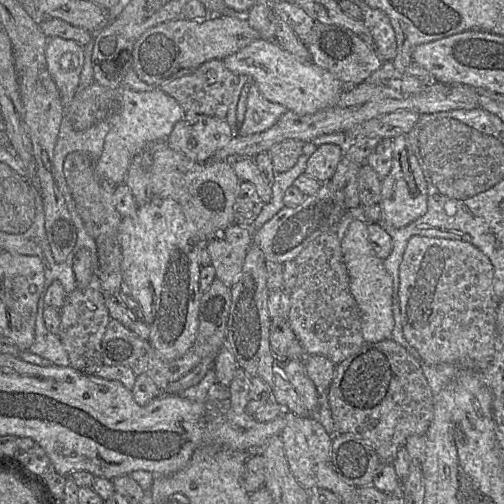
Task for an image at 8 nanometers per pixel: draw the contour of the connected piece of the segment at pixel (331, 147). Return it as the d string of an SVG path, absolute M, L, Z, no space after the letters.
M324 144L308 158L304 174L323 183L330 181L345 151L336 144Z

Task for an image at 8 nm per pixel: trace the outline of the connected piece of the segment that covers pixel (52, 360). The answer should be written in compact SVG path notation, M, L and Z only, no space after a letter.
M42 297L38 302L34 341L28 350L21 351L20 359L41 367L69 366L69 357L59 336L51 333L45 326L43 318L45 307Z

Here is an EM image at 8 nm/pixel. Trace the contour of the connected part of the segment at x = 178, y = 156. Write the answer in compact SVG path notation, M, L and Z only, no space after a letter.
M169 147L156 150L152 158L151 182L154 197L177 202L203 243L233 224L233 208L242 181L232 165L226 161L196 162Z

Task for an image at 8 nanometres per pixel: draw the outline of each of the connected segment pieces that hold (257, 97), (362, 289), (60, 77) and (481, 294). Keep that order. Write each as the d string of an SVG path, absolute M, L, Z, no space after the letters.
M249 80L245 116L239 118L238 127L234 133L251 135L263 132L272 127L288 110L284 106L268 101L260 93L257 84Z
M361 216L353 220L342 240L341 248L349 275L349 288L361 313L362 334L365 343L377 343L390 339L395 325L392 302L393 280L384 268L369 242L369 223Z
M59 37L48 38L45 48L45 57L47 63L47 70L52 79L54 80L54 82L56 83L57 88L60 92L61 102L64 107L64 114L65 114L66 106L71 102L76 91L78 90L80 75L84 63L84 47L73 40L63 39Z
M413 236L406 247L402 262L399 267L398 298L401 311L403 335L411 347L413 347L421 363L433 365L451 364L459 368L468 368L475 371L483 371L491 363L495 352L495 321L497 300L493 293L494 269L490 260L473 245L458 240L444 238L430 238L426 236Z

